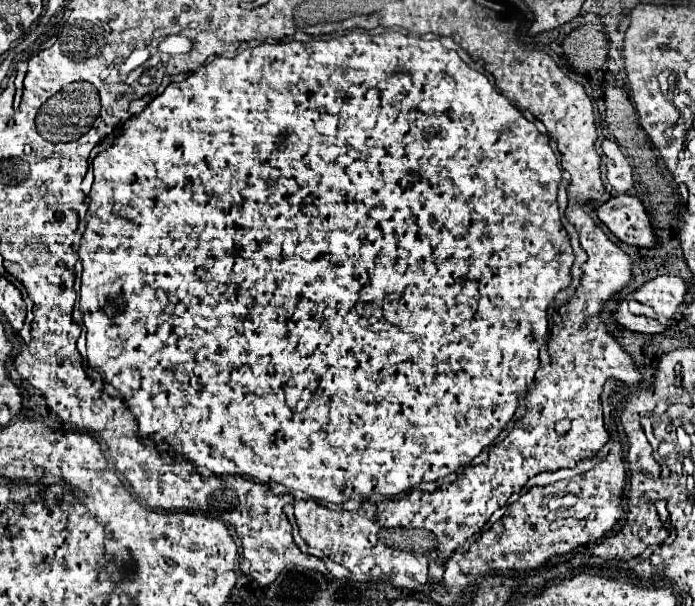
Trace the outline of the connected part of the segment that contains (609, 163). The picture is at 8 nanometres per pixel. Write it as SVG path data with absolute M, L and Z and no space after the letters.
M604 140L602 142L602 150L606 156L606 172L608 172L608 182L610 186L620 192L626 194L632 186L634 186L634 172L632 166L628 164L626 156L622 154L620 146L614 140Z

